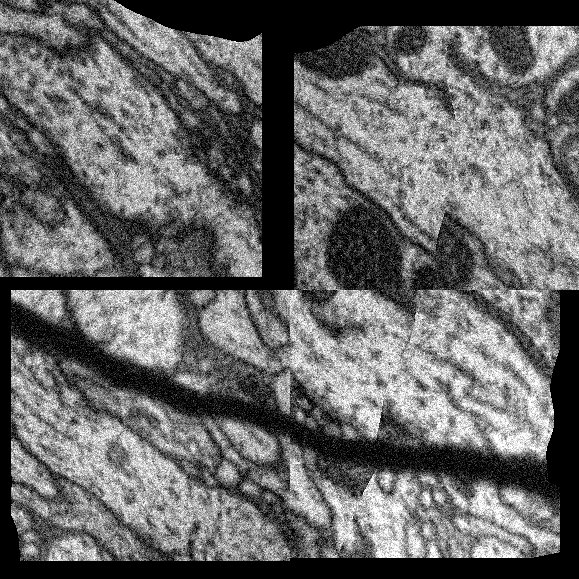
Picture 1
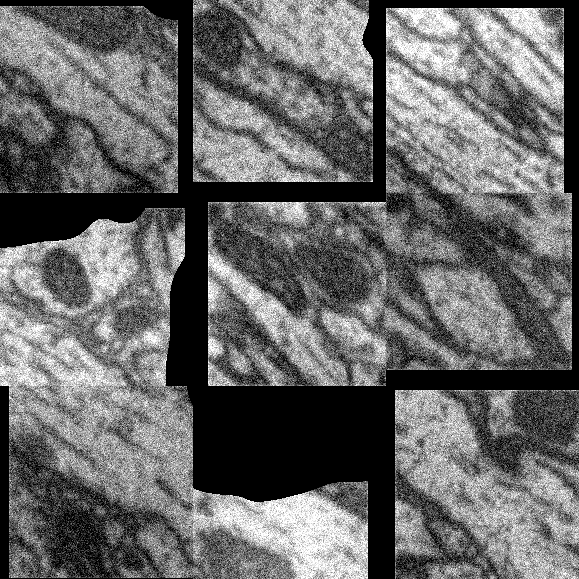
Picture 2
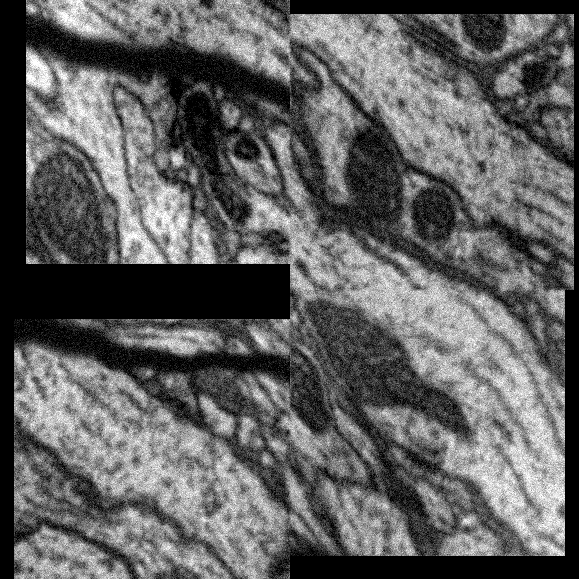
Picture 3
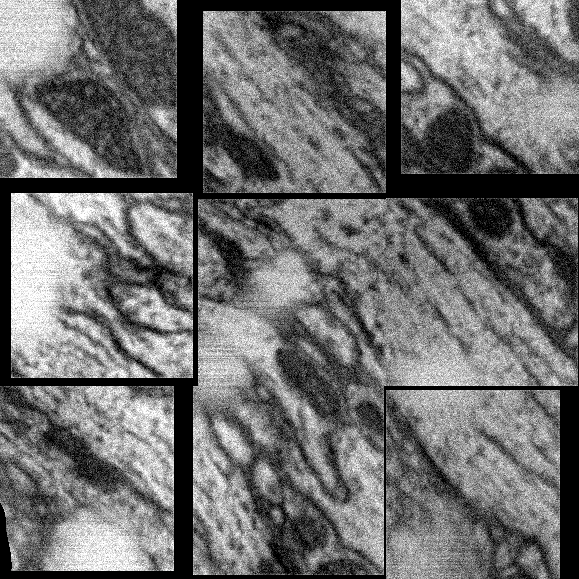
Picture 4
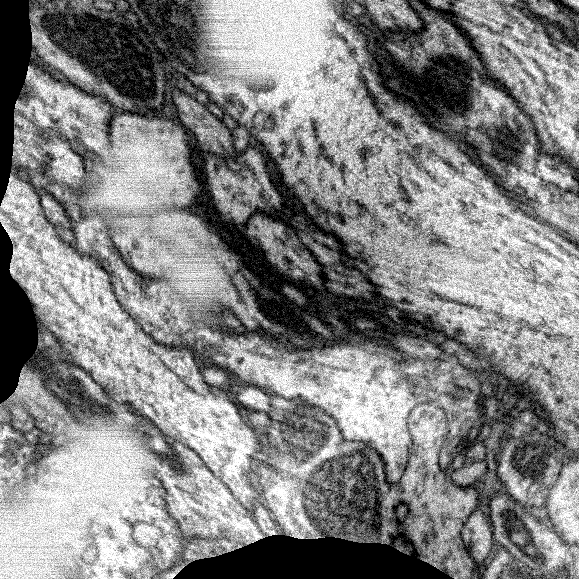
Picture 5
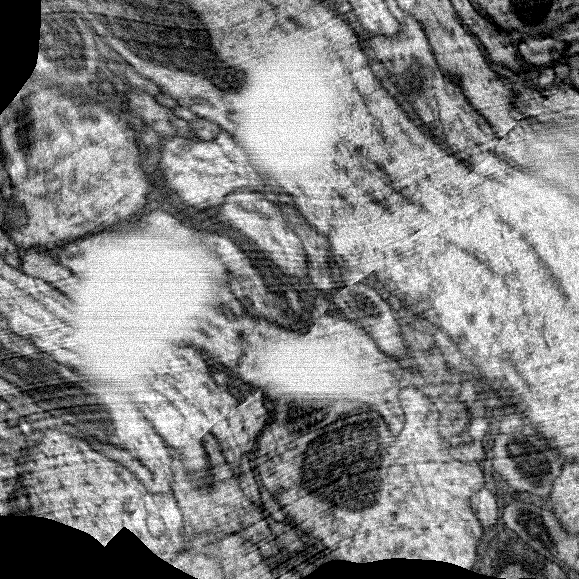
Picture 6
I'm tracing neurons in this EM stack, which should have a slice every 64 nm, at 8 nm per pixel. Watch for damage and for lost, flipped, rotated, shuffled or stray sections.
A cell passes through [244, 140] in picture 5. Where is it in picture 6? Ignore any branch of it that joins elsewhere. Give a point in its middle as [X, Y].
[208, 130]

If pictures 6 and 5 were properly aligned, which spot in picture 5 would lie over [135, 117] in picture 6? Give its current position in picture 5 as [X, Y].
[186, 124]

